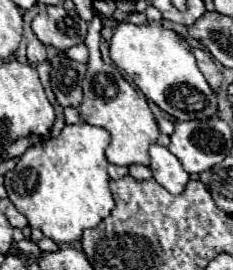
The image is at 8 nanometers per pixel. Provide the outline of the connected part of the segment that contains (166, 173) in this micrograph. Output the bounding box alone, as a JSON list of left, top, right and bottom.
[149,143,189,195]

